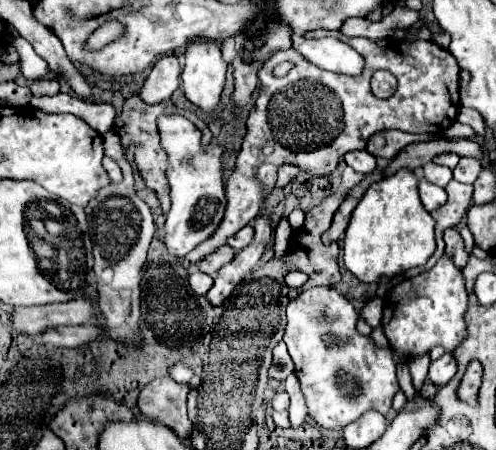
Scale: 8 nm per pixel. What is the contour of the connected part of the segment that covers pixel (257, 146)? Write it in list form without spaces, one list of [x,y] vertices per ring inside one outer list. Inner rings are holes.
[[[311,31],[305,37],[337,37],[351,45],[365,59],[365,67],[357,77],[345,77],[339,73],[323,71],[309,63],[297,49],[277,51],[259,71],[261,91],[255,107],[247,119],[247,135],[237,155],[235,171],[227,181],[227,215],[219,225],[219,231],[191,251],[185,257],[185,267],[197,263],[215,247],[225,245],[227,237],[235,235],[241,227],[253,221],[277,181],[277,169],[281,165],[295,165],[313,177],[325,177],[335,171],[341,157],[355,149],[365,149],[371,135],[385,129],[399,129],[409,133],[441,133],[447,129],[459,113],[459,65],[455,57],[435,45],[433,41],[397,41],[397,39],[349,39],[339,31]],[[281,63],[293,63],[293,69],[285,77],[275,77],[273,69]],[[385,69],[397,77],[397,91],[389,99],[377,99],[371,93],[369,79],[373,71]]]

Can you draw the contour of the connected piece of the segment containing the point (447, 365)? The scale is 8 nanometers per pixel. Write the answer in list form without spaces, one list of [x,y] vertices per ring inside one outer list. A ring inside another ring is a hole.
[[[445,353],[441,359],[433,361],[429,365],[429,373],[427,373],[427,379],[437,385],[437,387],[443,387],[449,383],[449,379],[455,375],[457,367],[455,367],[455,359],[451,359],[451,353]]]

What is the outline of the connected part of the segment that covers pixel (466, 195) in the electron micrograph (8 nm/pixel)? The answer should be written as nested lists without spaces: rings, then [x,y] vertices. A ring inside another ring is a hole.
[[[449,181],[447,187],[447,203],[441,205],[439,209],[431,211],[431,217],[435,219],[435,255],[427,261],[423,267],[425,271],[431,269],[445,253],[445,243],[443,243],[443,231],[449,227],[457,227],[461,219],[467,215],[471,207],[471,195],[473,195],[473,185],[465,185],[459,181]]]

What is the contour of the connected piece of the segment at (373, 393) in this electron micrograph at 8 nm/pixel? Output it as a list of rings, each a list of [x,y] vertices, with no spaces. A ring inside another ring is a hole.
[[[313,287],[301,291],[287,305],[287,327],[283,341],[289,347],[289,355],[295,363],[295,375],[301,383],[301,391],[305,395],[309,419],[313,419],[319,427],[325,429],[345,429],[349,423],[359,419],[365,411],[375,409],[379,413],[387,413],[393,401],[393,395],[399,391],[399,383],[395,377],[395,361],[389,349],[379,349],[371,337],[357,333],[359,313],[353,305],[335,289],[335,287]],[[323,335],[335,335],[345,339],[343,345],[327,345]]]

